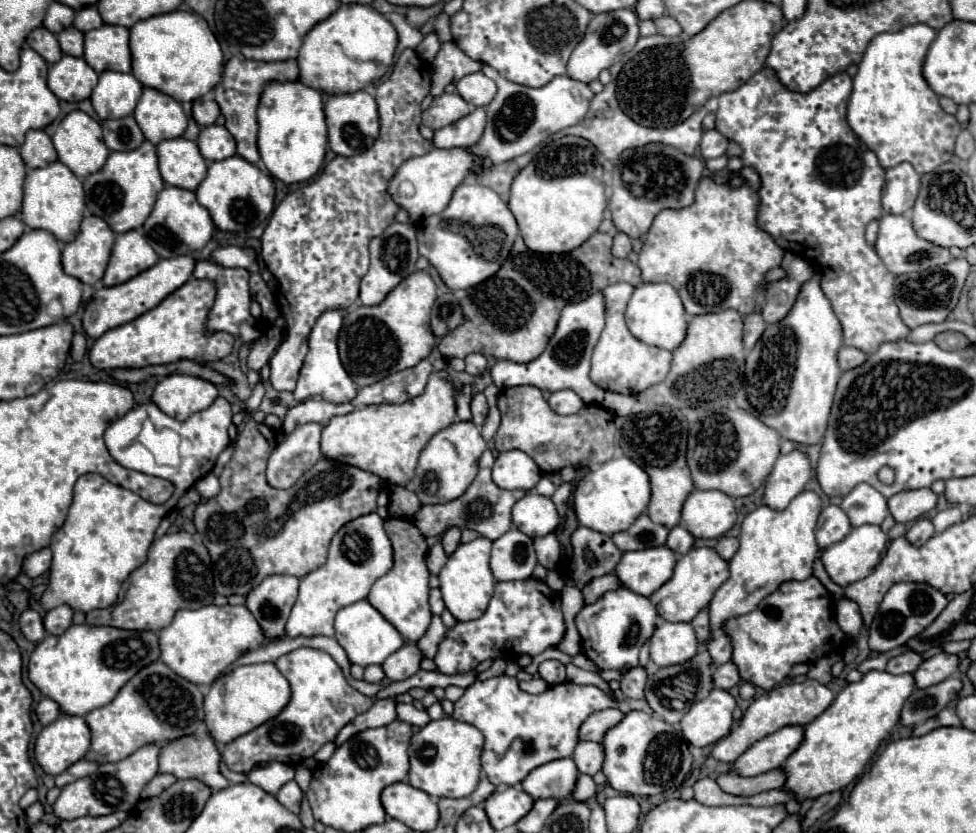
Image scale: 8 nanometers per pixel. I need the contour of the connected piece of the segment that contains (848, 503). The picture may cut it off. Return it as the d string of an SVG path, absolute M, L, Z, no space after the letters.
M869 484L855 486L841 500L841 508L849 516L853 528L863 526L863 524L881 524L885 516L889 514L885 496Z

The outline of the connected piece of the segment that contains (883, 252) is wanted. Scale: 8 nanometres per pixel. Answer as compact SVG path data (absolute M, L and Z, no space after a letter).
M893 214L881 216L879 234L877 234L873 248L875 248L877 256L883 260L885 268L895 276L907 274L907 272L921 272L921 270L927 270L927 268L933 268L933 266L947 264L951 260L951 254L949 254L947 248L937 248L937 246L921 240L915 234L911 220L907 216L893 216Z

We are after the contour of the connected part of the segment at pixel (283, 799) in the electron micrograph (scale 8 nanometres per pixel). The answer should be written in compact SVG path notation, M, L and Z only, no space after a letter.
M287 782L287 784L283 784L283 788L275 794L275 798L287 808L287 810L291 810L293 814L299 814L299 806L301 806L301 798L303 798L303 792L301 792L301 788L297 786L297 782Z

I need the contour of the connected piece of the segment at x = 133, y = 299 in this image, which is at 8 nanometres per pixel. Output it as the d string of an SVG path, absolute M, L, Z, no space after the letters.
M177 256L171 260L157 262L147 272L141 272L139 276L135 276L123 284L117 284L111 288L107 288L107 286L97 288L93 294L93 300L89 302L89 306L85 308L85 314L83 314L83 330L87 332L89 338L99 338L103 332L117 328L121 324L127 324L127 322L135 320L137 316L145 314L147 310L155 308L165 296L175 292L179 286L183 286L191 278L193 264L195 264L193 258Z

